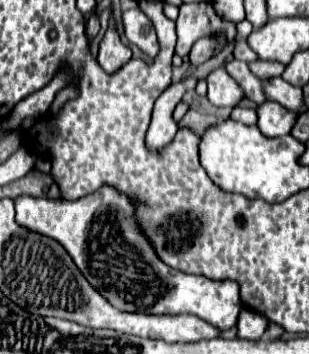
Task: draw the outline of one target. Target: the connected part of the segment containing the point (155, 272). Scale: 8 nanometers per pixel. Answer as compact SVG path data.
M110 186L74 202L20 196L16 198L16 222L26 230L56 238L72 256L84 278L118 310L144 314L194 314L218 330L236 326L242 308L236 282L188 276L164 266L164 262L156 258L152 246L148 246L148 240L140 234L128 198Z

